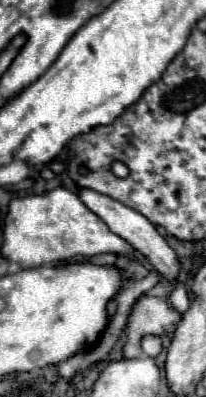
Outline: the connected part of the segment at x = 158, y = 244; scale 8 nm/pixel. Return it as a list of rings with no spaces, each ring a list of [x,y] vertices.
[[[81,188],[81,190],[79,190],[79,198],[83,200],[83,204],[85,204],[91,212],[95,212],[95,214],[109,226],[111,232],[115,232],[117,236],[121,236],[123,240],[127,240],[137,252],[141,252],[141,254],[147,258],[147,262],[149,262],[157,272],[161,272],[169,282],[177,280],[179,260],[177,260],[175,252],[169,248],[169,244],[165,242],[165,238],[155,230],[155,226],[153,226],[143,214],[139,214],[137,210],[133,210],[133,208],[129,208],[129,206],[125,206],[125,204],[121,204],[121,202],[117,202],[117,200],[113,200],[113,198],[109,198],[109,196],[105,196],[105,194],[99,194],[99,192],[95,192],[95,190],[89,190],[89,188]]]

